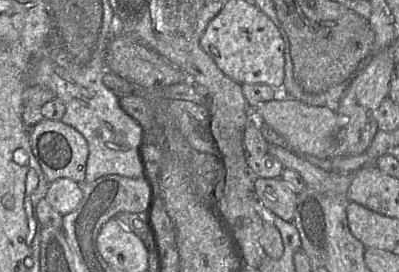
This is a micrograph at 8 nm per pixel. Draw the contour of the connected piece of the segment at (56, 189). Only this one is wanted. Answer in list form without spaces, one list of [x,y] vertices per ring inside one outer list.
[[[59,178],[51,182],[45,196],[48,203],[61,215],[73,211],[82,197],[82,184],[70,178]]]

